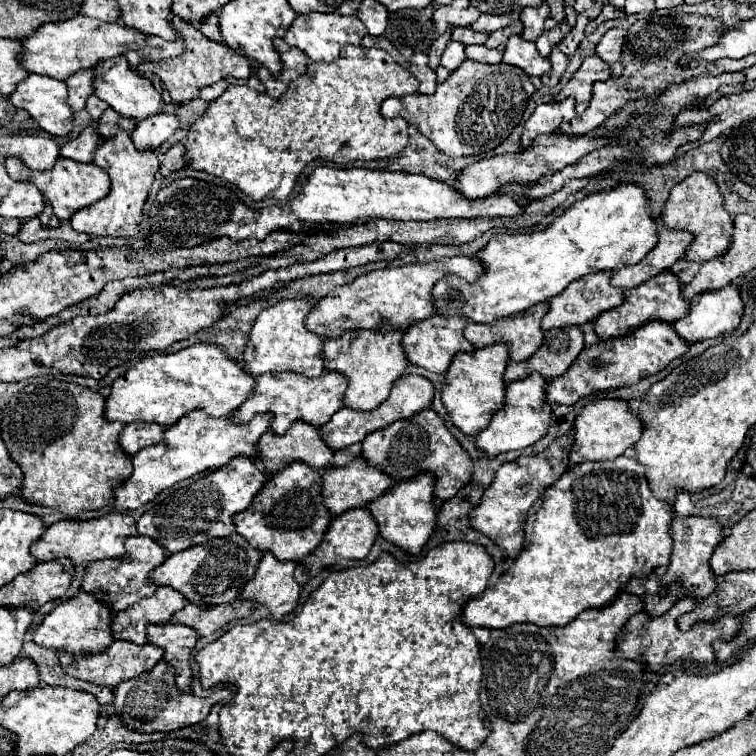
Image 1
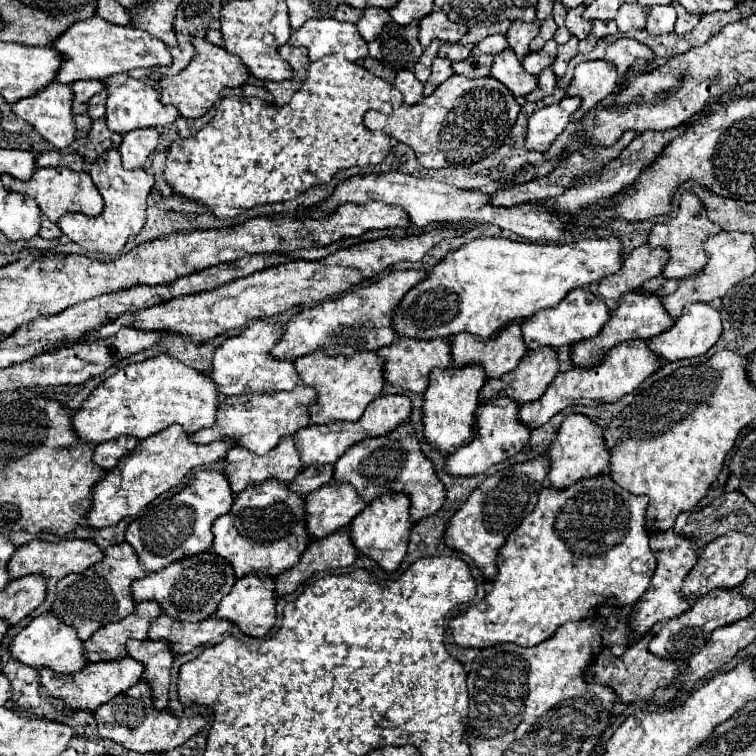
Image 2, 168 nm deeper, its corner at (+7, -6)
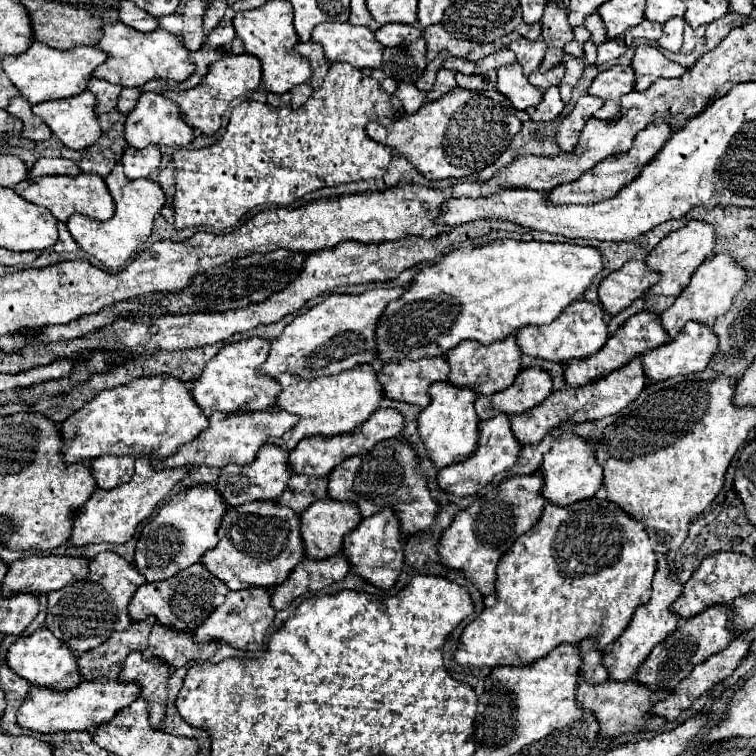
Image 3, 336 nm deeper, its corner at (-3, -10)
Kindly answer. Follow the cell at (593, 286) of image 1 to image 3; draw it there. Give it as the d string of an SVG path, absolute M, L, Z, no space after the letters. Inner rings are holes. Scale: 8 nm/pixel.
M577 300L575 304L567 306L559 318L555 318L547 326L523 326L517 332L517 342L523 354L527 356L539 356L551 362L567 364L575 358L587 358L601 350L609 338L607 322L605 322L605 310L599 304L591 304L587 300Z

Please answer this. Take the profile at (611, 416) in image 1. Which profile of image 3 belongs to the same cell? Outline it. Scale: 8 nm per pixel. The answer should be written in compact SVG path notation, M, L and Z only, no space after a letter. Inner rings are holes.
M563 432L555 440L553 448L543 458L541 472L543 472L543 478L545 478L543 496L549 502L561 504L561 506L573 504L577 500L591 498L603 486L603 468L595 460L595 450L591 448L591 444L587 440L583 440L581 436L577 436L573 432Z

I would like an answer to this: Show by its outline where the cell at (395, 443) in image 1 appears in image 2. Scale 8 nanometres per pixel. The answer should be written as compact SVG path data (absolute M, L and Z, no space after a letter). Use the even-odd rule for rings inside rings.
M409 422L379 438L365 438L351 446L337 462L333 478L355 486L357 494L369 504L383 492L403 492L411 498L411 518L421 520L435 514L445 502L445 488L439 482L431 460L421 452L415 430Z

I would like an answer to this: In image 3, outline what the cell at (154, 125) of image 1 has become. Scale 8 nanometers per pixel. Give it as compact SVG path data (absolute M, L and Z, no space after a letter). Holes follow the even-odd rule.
M153 144L143 150L133 150L133 146L129 146L127 152L123 152L121 162L123 162L127 178L131 178L131 180L149 178L151 172L155 168L159 168L159 164L161 164L161 148Z

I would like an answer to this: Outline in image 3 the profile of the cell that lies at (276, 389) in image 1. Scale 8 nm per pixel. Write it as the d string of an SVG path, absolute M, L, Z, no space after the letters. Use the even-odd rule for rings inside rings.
M269 408L263 412L245 412L245 414L229 414L223 418L221 412L209 416L209 428L203 430L193 442L181 446L173 456L165 458L165 468L175 466L217 466L223 468L227 464L251 464L263 444L269 438L281 438L287 430L291 430L301 418L285 412L283 408Z

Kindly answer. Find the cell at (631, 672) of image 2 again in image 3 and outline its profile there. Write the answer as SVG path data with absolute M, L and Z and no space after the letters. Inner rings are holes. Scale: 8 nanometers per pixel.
M607 680L603 684L593 684L593 682L581 682L577 688L577 702L581 708L589 708L595 712L601 724L601 736L619 736L623 732L639 730L647 724L649 712L655 704L655 696L661 690L651 690L649 686L643 686L635 680L625 680L625 682L615 682Z

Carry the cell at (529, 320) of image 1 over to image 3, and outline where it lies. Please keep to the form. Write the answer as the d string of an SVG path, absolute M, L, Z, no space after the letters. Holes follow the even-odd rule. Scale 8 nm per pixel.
M515 334L505 338L503 342L495 342L489 346L483 346L475 340L463 340L459 346L447 352L447 362L451 366L449 372L449 382L457 386L475 386L479 394L495 394L505 390L507 386L513 384L515 376L521 370L521 350L517 346Z

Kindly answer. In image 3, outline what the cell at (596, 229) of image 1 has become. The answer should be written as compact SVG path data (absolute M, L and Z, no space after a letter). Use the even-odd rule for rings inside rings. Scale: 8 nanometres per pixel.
M499 240L479 248L451 250L441 258L441 262L425 266L401 298L389 302L383 318L379 320L379 360L385 364L405 358L417 360L425 356L445 356L461 340L493 344L497 340L505 340L527 324L549 324L571 302L585 294L593 278L603 270L603 262L605 256L599 248L569 242L553 244L537 240Z

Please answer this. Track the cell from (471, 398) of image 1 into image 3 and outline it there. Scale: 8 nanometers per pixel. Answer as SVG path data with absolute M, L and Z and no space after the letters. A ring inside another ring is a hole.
M435 382L429 388L429 396L431 404L419 414L419 434L425 442L429 458L437 468L445 468L455 462L467 460L467 456L473 454L479 440L479 418L473 406L477 400L477 390L465 386L461 388L451 382Z

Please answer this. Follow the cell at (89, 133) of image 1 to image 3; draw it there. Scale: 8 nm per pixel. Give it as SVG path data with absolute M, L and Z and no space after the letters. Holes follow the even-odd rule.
M41 158L31 166L31 178L47 176L47 174L79 174L81 168L77 162L67 158Z

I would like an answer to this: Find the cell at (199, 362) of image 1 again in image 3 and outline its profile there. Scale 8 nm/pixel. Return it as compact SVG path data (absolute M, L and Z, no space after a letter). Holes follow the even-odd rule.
M169 374L141 376L129 384L99 392L63 422L63 454L69 464L87 462L103 454L155 454L157 458L167 458L179 446L193 442L207 426L209 418L195 402L187 382Z

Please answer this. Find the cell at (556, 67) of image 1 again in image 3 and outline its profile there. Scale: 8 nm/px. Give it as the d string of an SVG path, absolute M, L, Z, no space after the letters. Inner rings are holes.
M551 86L551 88L545 90L543 102L537 106L539 114L533 114L533 120L537 120L537 122L549 122L549 120L557 118L563 112L563 108L565 108L565 104L563 104L563 100L559 96L559 88Z

